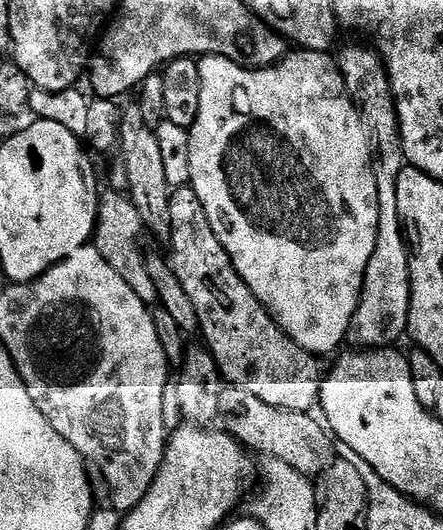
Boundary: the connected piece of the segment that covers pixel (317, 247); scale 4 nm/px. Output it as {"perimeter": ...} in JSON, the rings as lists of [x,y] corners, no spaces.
{"perimeter":[[[302,49],[292,50],[286,59],[280,59],[274,67],[241,69],[229,61],[229,57],[220,55],[204,55],[198,64],[201,73],[201,113],[197,113],[197,121],[189,129],[189,186],[197,193],[197,197],[201,197],[201,205],[205,205],[205,217],[209,217],[213,233],[217,233],[217,241],[225,245],[225,253],[229,253],[237,273],[245,285],[249,285],[257,301],[261,301],[275,318],[275,324],[311,355],[324,357],[330,351],[338,352],[338,347],[347,339],[347,330],[351,328],[353,313],[363,292],[363,274],[369,265],[369,257],[373,257],[379,228],[377,181],[371,164],[369,137],[365,133],[365,125],[361,125],[359,109],[347,91],[343,70],[334,54]]]}

